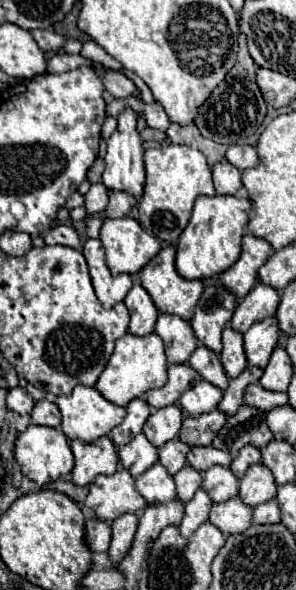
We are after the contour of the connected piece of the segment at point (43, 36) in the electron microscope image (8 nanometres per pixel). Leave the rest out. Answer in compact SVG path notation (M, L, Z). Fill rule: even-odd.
M30 30L30 34L34 36L34 40L38 42L38 46L44 52L56 52L62 48L64 44L64 36L56 34L56 32L48 32L48 30Z

